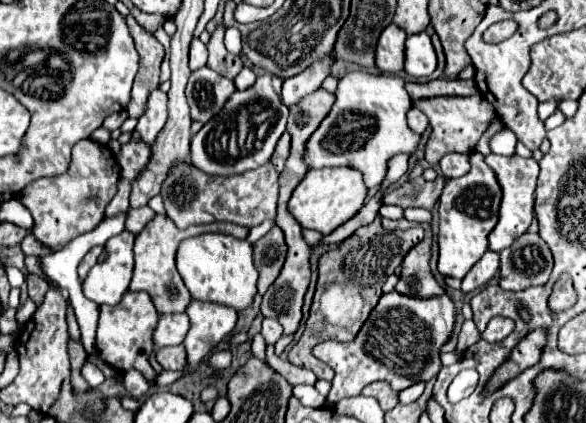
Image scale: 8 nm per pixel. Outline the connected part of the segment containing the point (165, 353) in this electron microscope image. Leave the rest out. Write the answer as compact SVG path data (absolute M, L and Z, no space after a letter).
M167 346L157 350L157 362L165 370L183 370L187 364L187 354L183 346Z

